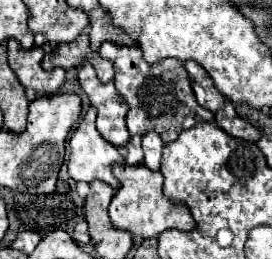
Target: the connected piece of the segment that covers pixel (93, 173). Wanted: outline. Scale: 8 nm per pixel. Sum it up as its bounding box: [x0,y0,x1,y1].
[69,107,123,191]

